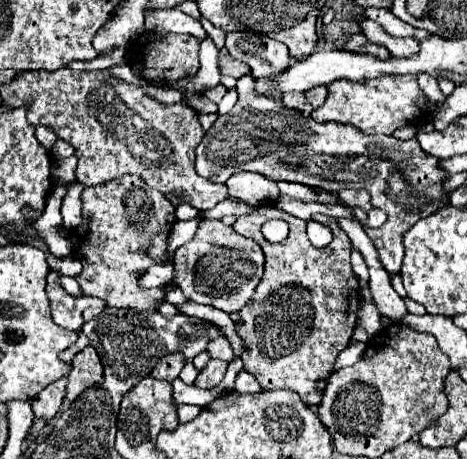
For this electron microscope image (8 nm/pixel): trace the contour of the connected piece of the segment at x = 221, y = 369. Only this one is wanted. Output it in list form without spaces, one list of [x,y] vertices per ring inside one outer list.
[[[211,359],[207,363],[207,367],[199,373],[199,377],[195,381],[195,387],[199,387],[199,389],[213,389],[213,387],[217,387],[221,383],[223,375],[225,375],[225,369],[227,369],[227,363]]]

